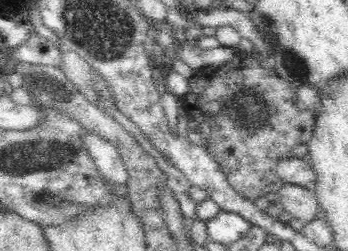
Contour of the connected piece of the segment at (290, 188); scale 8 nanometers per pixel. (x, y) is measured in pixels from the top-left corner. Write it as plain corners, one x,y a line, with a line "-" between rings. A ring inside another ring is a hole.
286,184
277,193
277,205
290,215
290,218
300,220
303,225
314,220
320,220
320,205
315,197
315,193
306,190
304,187

